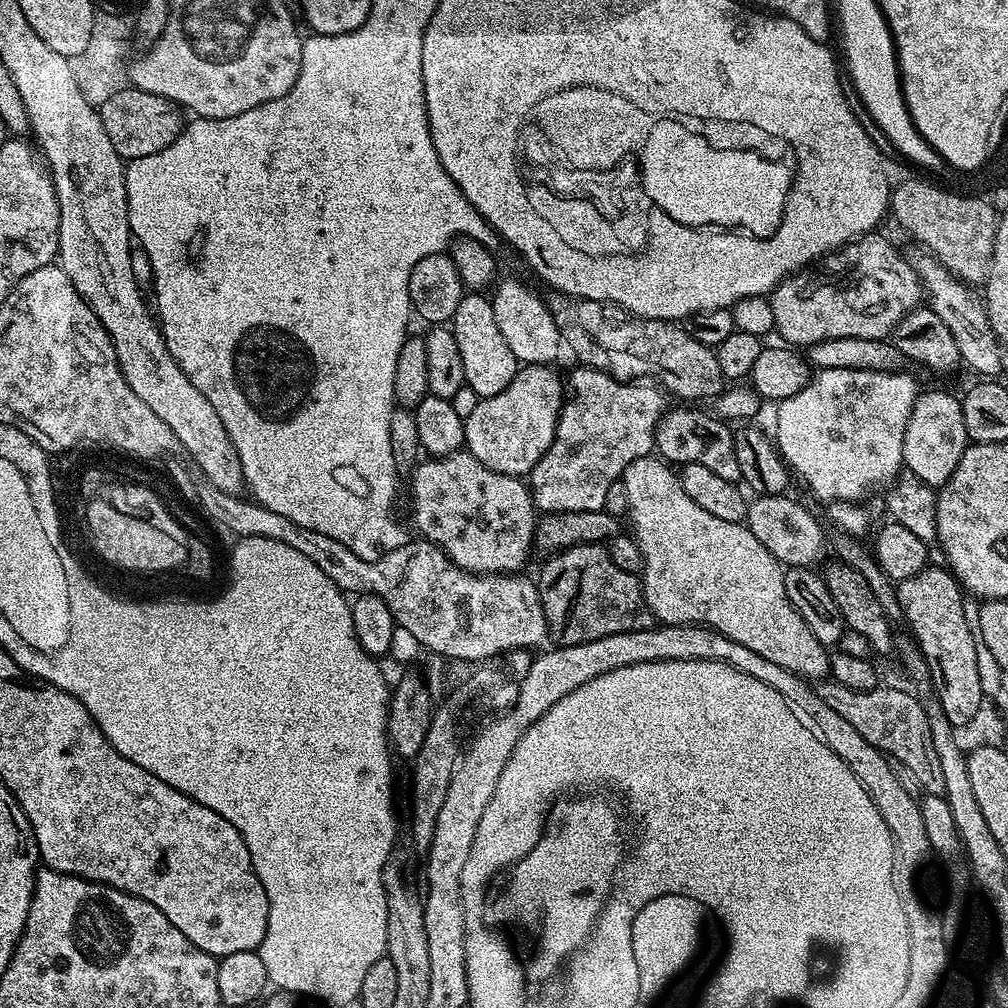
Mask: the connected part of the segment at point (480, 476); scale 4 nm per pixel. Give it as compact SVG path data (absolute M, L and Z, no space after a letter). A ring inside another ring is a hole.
M461 450L459 452L452 452L448 456L428 458L423 462L417 463L414 471L411 473L410 479L412 479L412 512L416 515L416 528L420 531L417 533L423 539L427 540L428 543L438 545L458 567L463 568L465 572L474 572L477 574L516 574L523 569L520 567L527 562L528 551L531 553L534 548L538 509L532 503L532 494L529 485L521 477L498 474L494 470L482 466L482 462L478 462L478 458L474 458L471 452Z

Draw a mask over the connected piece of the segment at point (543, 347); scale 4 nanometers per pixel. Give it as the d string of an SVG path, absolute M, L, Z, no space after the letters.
M516 280L499 281L493 294L491 295L492 309L494 310L495 322L498 323L498 330L501 330L502 336L506 338L506 344L510 346L511 353L516 360L523 365L529 364L547 364L553 363L557 358L560 348L562 352L562 341L557 324L550 314L547 303L530 292L522 283Z

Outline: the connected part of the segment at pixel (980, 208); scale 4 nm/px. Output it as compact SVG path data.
M908 180L905 184L900 184L891 189L890 192L890 212L891 215L896 215L896 220L917 240L917 245L923 246L931 255L935 256L940 263L945 264L955 276L959 276L965 284L969 286L983 285L984 281L988 279L988 267L992 265L992 251L994 250L994 242L996 241L996 225L998 223L998 213L992 208L987 199L979 200L976 196L959 196L956 192L947 192L944 188L935 188L932 184L927 184L924 180Z

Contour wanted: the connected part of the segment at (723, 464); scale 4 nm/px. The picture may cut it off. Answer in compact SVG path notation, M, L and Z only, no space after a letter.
M676 406L671 410L665 411L660 417L660 421L656 424L656 438L654 441L654 448L657 453L665 461L671 462L676 466L683 466L686 464L701 464L706 466L709 470L714 470L714 474L718 474L721 478L736 482L740 480L740 471L738 470L738 458L734 454L734 446L736 445L734 439L734 432L725 421L717 418L715 415L707 416L704 412L695 412L695 407L692 406Z

